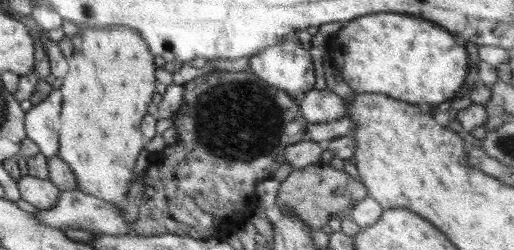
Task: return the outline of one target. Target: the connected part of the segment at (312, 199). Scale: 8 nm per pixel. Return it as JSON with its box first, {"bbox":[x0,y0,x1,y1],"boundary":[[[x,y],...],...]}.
{"bbox":[275,161,369,231],"boundary":[[[321,161],[304,169],[293,170],[280,185],[275,205],[280,210],[297,215],[309,231],[321,229],[332,215],[347,216],[357,202],[369,195],[359,178],[353,179],[345,171],[337,171]]]}

